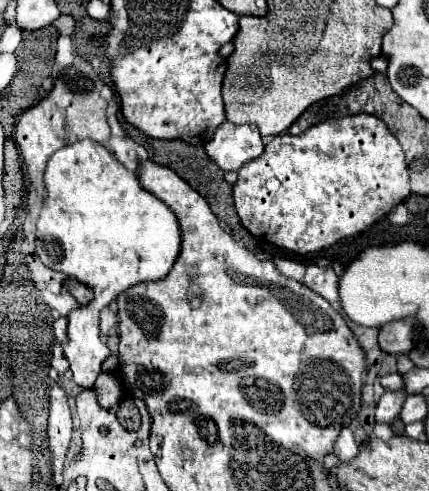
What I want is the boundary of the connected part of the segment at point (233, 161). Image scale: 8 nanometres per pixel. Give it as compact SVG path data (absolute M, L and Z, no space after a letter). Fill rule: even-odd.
M224 122L218 126L204 148L208 158L216 162L224 172L238 172L246 162L262 154L264 142L254 124L238 126Z

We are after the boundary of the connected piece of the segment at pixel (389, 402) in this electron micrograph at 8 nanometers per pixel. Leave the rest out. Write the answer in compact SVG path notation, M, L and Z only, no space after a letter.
M386 390L376 406L376 422L390 424L400 414L400 408L402 408L406 398L408 398L406 390L396 390L396 392Z

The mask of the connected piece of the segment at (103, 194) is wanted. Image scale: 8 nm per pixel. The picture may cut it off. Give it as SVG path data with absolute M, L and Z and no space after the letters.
M80 140L56 150L48 160L44 184L46 198L36 224L36 254L50 270L58 270L68 278L80 280L94 292L94 300L90 304L78 306L68 314L68 340L62 344L74 382L78 386L92 388L102 372L102 362L110 356L108 346L100 340L100 330L92 330L92 320L98 320L100 310L126 288L148 280L162 280L168 274L180 254L180 226L174 212L140 186L136 172L126 170L112 152L94 140Z

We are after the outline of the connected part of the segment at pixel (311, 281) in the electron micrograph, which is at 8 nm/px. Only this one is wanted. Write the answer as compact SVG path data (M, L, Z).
M308 266L306 276L302 280L308 288L312 288L314 292L318 292L320 296L324 296L330 304L338 306L340 296L338 296L338 276L332 268L320 268L320 266Z

